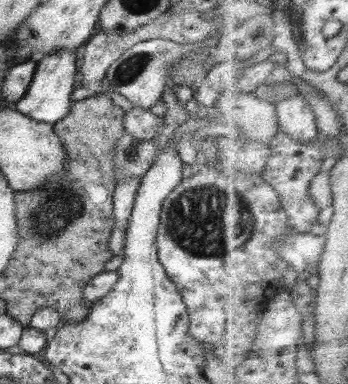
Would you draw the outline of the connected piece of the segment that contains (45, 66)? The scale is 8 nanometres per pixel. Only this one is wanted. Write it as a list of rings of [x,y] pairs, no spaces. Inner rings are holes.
[[[76,49],[51,51],[37,60],[31,85],[23,98],[16,103],[17,112],[25,114],[33,121],[37,120],[37,122],[51,125],[69,114],[72,104],[71,94],[75,89],[75,76],[77,76],[79,65],[75,51]]]

